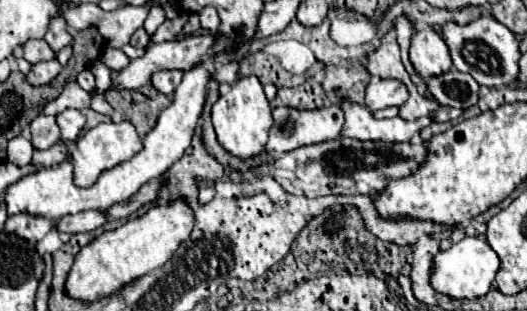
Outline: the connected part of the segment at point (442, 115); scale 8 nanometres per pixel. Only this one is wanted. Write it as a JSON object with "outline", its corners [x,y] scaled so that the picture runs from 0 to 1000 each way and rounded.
{"outline":[[[835,344],[827,363],[824,363],[824,376],[827,376],[827,389],[854,389],[854,383],[869,383],[873,370],[877,370],[880,357],[877,350],[858,350],[858,344]]]}

